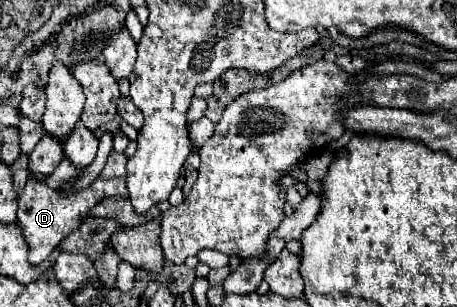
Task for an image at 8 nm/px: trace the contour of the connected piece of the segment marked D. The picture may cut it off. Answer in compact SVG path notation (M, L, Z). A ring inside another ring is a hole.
M111 152L109 160L101 172L101 176L87 186L81 192L75 194L65 194L59 190L51 190L47 184L37 182L35 178L27 180L25 190L19 196L19 210L17 210L17 222L23 226L23 238L29 246L29 264L31 266L39 266L41 262L45 262L49 258L49 254L55 250L55 246L67 236L71 234L81 220L87 218L87 210L91 210L103 196L113 196L113 194L123 194L127 192L127 184L125 184L125 164L127 164L127 156L121 152Z

